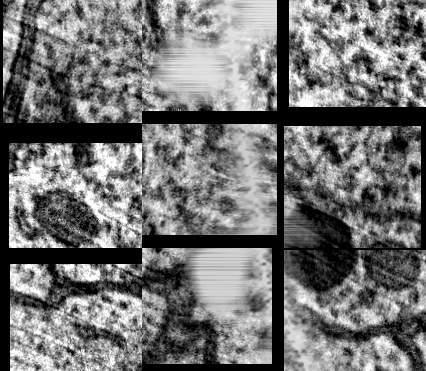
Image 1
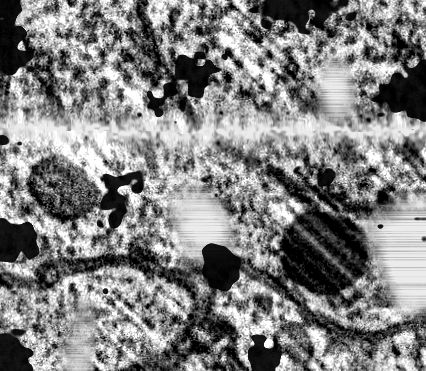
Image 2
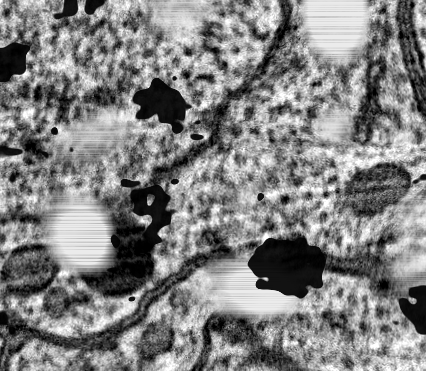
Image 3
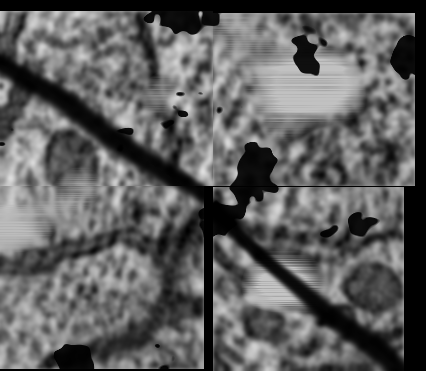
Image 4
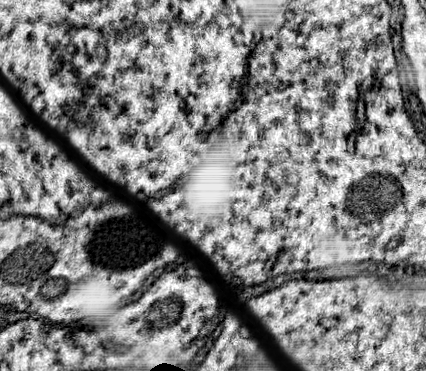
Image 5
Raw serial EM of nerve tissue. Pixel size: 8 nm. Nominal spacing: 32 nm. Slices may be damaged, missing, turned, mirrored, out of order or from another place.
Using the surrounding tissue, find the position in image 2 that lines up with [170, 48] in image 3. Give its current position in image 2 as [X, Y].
[244, 51]

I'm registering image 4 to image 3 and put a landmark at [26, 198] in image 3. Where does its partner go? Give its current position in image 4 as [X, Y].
[379, 212]

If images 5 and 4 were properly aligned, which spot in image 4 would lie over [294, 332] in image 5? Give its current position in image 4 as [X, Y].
[110, 295]

